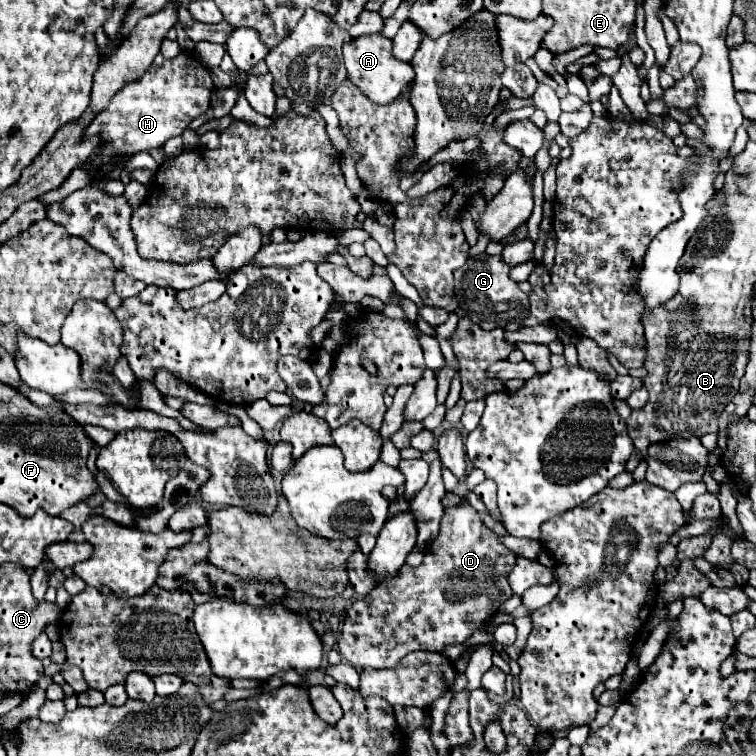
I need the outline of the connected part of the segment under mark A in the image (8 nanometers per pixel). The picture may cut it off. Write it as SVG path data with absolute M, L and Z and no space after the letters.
M371 33L371 35L361 35L357 39L351 39L343 47L343 61L347 67L347 75L357 87L375 103L387 105L391 103L397 95L403 93L403 89L413 81L413 67L405 61L393 59L393 41L385 39L381 33Z

